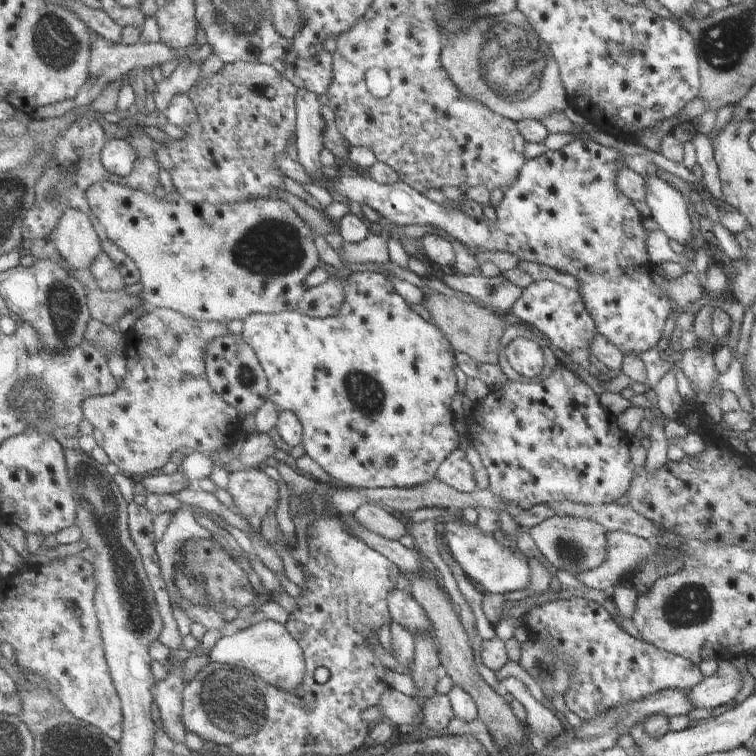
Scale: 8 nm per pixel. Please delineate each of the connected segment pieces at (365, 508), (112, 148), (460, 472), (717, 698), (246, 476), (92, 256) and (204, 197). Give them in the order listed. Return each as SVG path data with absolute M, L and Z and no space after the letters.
M375 503L363 504L354 514L357 522L361 522L361 526L365 526L367 530L371 530L373 534L379 534L383 538L398 541L407 534L407 529L401 520Z
M119 138L106 141L101 156L103 166L110 173L125 177L133 172L137 152L127 139Z
M457 448L455 453L449 454L449 458L437 470L436 478L462 493L479 492L481 490L477 486L477 480L475 480L475 468L467 460L465 450L461 450L461 448Z
M716 661L716 664L716 673L704 677L691 689L689 702L693 704L693 708L709 710L715 706L733 703L735 694L741 688L739 670L730 661Z
M262 467L247 471L229 473L226 490L236 508L245 518L259 516L265 520L271 512L277 514L279 508L279 484L262 471Z
M64 210L61 222L51 234L51 240L67 260L69 267L90 268L101 254L102 246L93 229L91 218L83 210Z
M239 61L224 65L215 74L200 78L188 92L196 106L199 124L185 126L183 138L171 138L167 146L153 139L153 159L159 168L169 174L174 188L183 198L189 198L189 202L211 202L215 206L221 202L237 204L243 200L265 200L273 196L277 198L276 190L285 191L283 179L289 176L283 174L275 164L275 156L295 157L298 93L299 89L291 80L268 64Z

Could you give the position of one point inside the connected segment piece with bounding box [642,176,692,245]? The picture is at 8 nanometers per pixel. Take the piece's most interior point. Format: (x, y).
(667, 208)

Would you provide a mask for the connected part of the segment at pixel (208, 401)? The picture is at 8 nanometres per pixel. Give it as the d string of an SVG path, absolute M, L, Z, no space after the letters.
M157 308L153 312L147 312L143 314L133 328L126 333L127 348L127 374L125 374L125 380L123 384L120 384L120 389L116 393L109 394L106 396L99 397L89 397L87 401L84 402L85 418L92 425L94 432L93 436L96 444L104 450L109 458L109 461L115 464L121 473L126 476L130 476L133 479L143 478L145 476L157 474L161 472L161 468L171 460L171 457L175 452L182 452L184 455L190 455L194 452L201 452L205 456L218 456L221 457L226 452L231 451L231 448L235 444L241 443L239 438L243 436L246 431L244 428L244 420L241 419L239 410L234 406L231 406L226 400L223 400L219 394L213 390L211 382L209 382L209 376L207 371L207 364L205 364L205 354L207 354L207 346L211 340L215 340L215 337L222 334L223 336L233 335L233 332L227 328L227 323L219 322L207 322L200 321L194 318L189 318L181 312L167 308Z

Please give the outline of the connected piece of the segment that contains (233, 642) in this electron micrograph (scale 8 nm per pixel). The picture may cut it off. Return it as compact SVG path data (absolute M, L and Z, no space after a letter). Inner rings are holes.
M265 620L255 626L249 626L245 630L239 630L232 635L222 636L215 646L207 652L213 662L229 664L229 666L241 666L252 670L269 682L271 686L277 686L279 690L293 692L301 686L307 672L304 651L297 638L289 632L289 628L275 620Z

